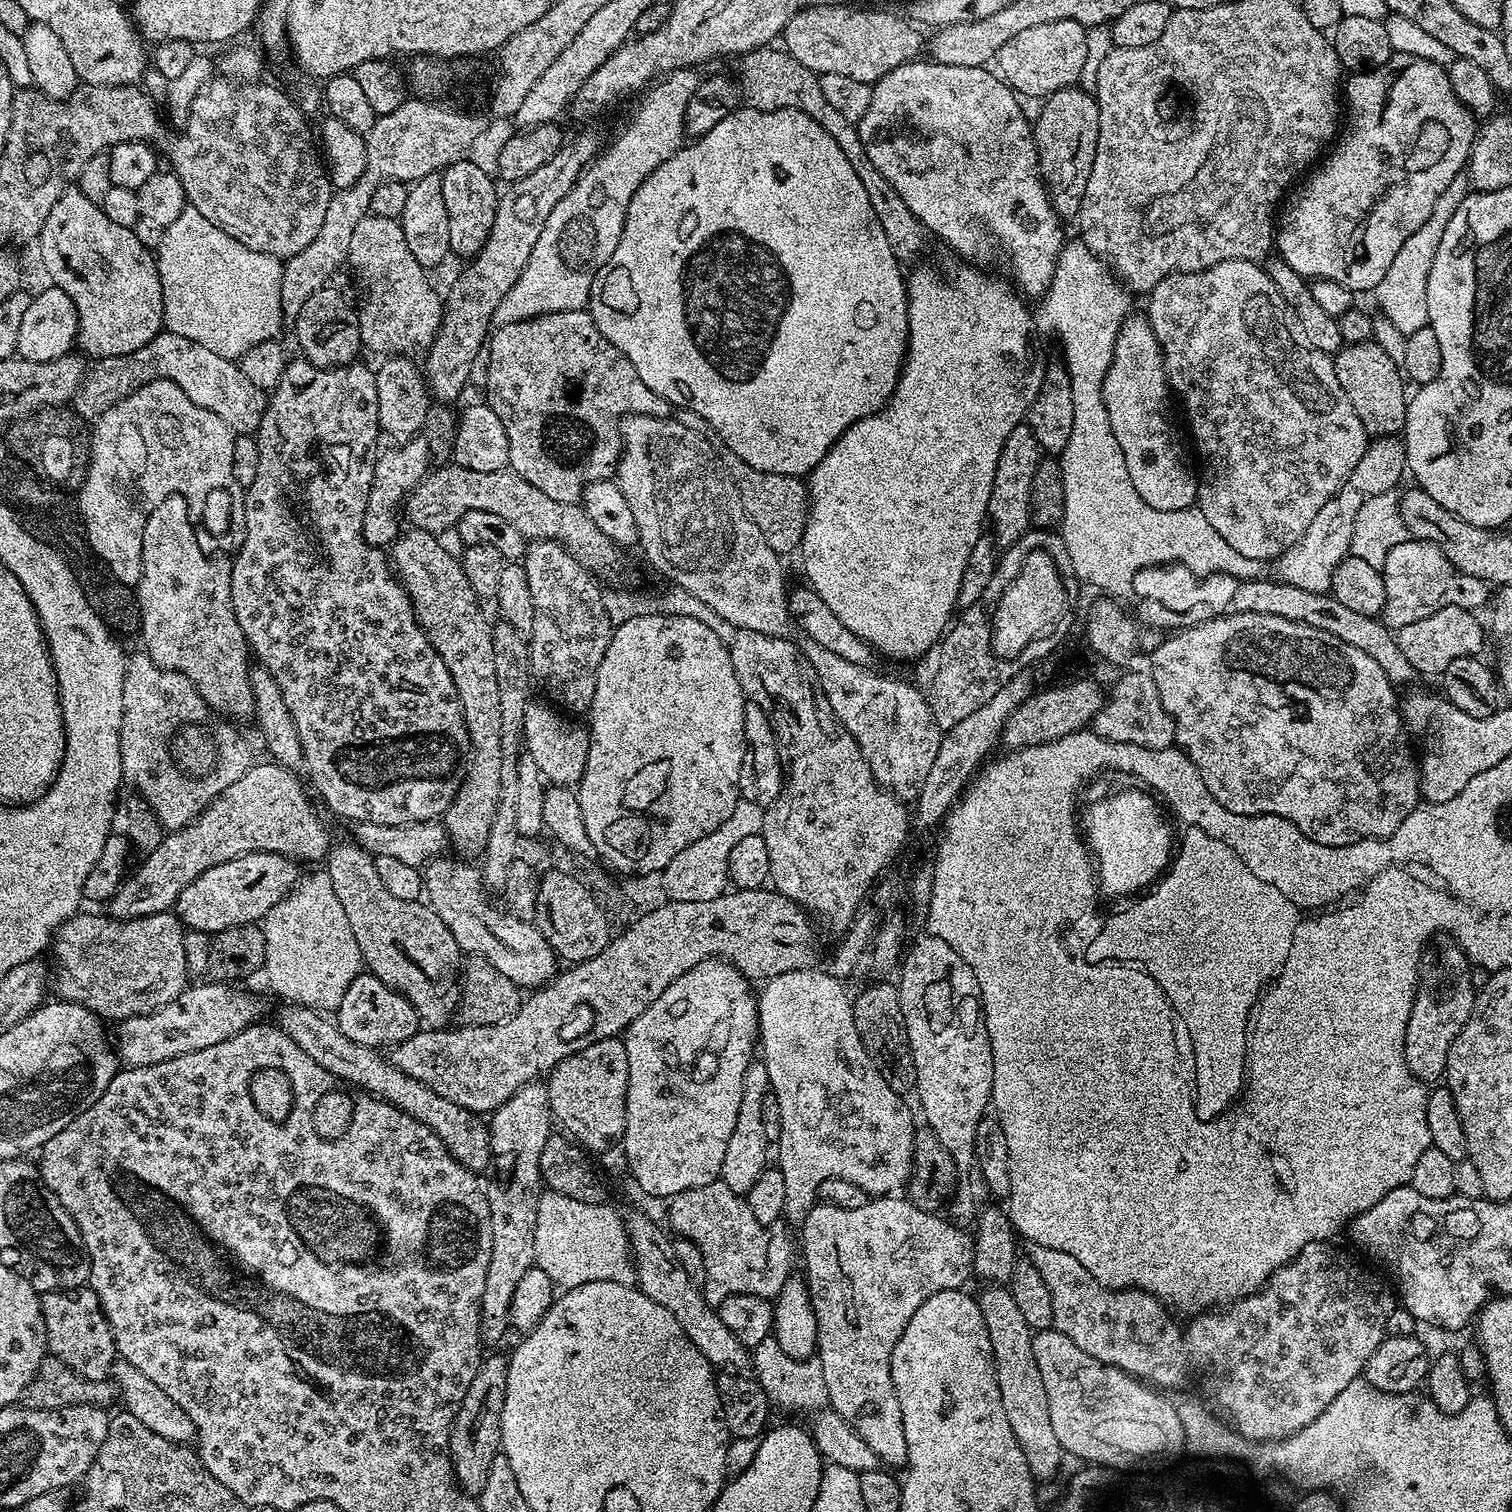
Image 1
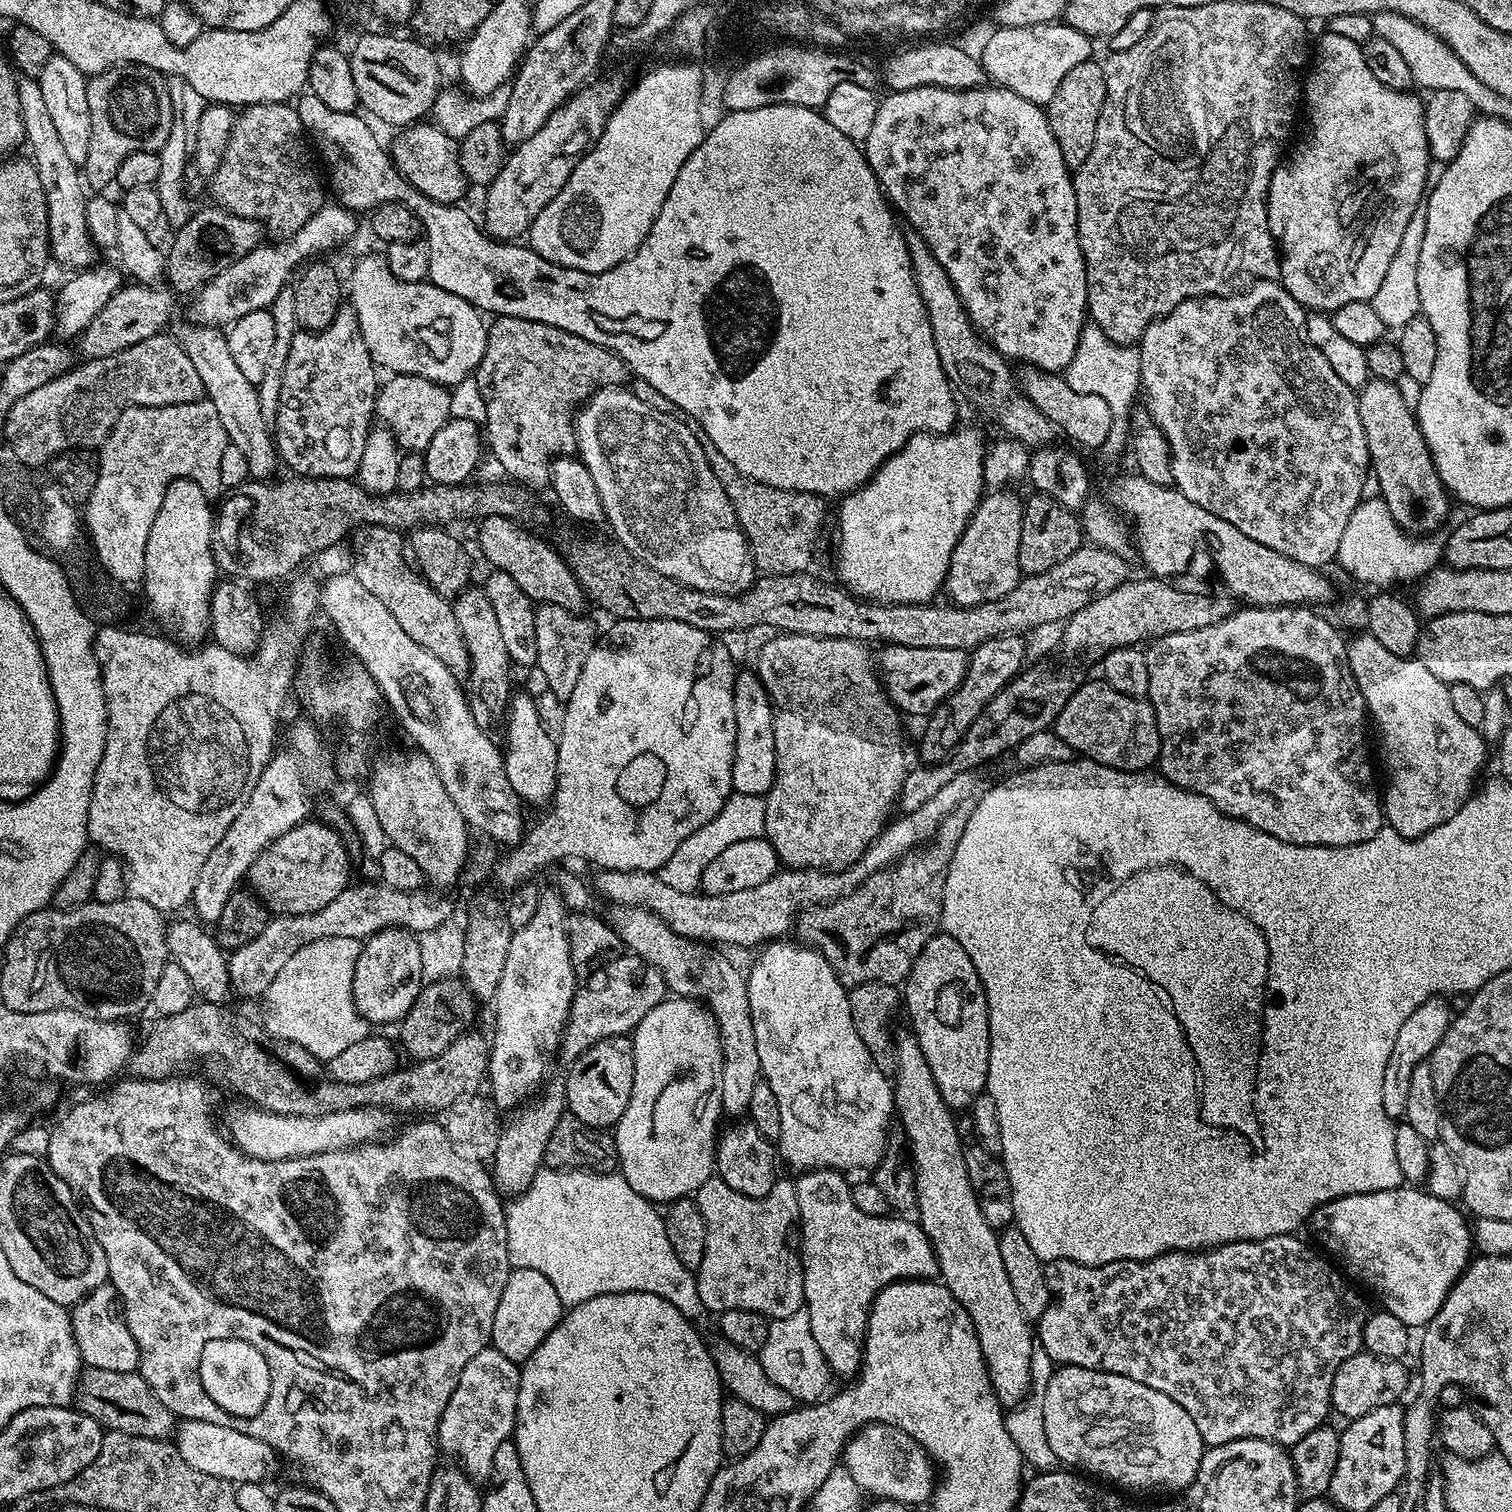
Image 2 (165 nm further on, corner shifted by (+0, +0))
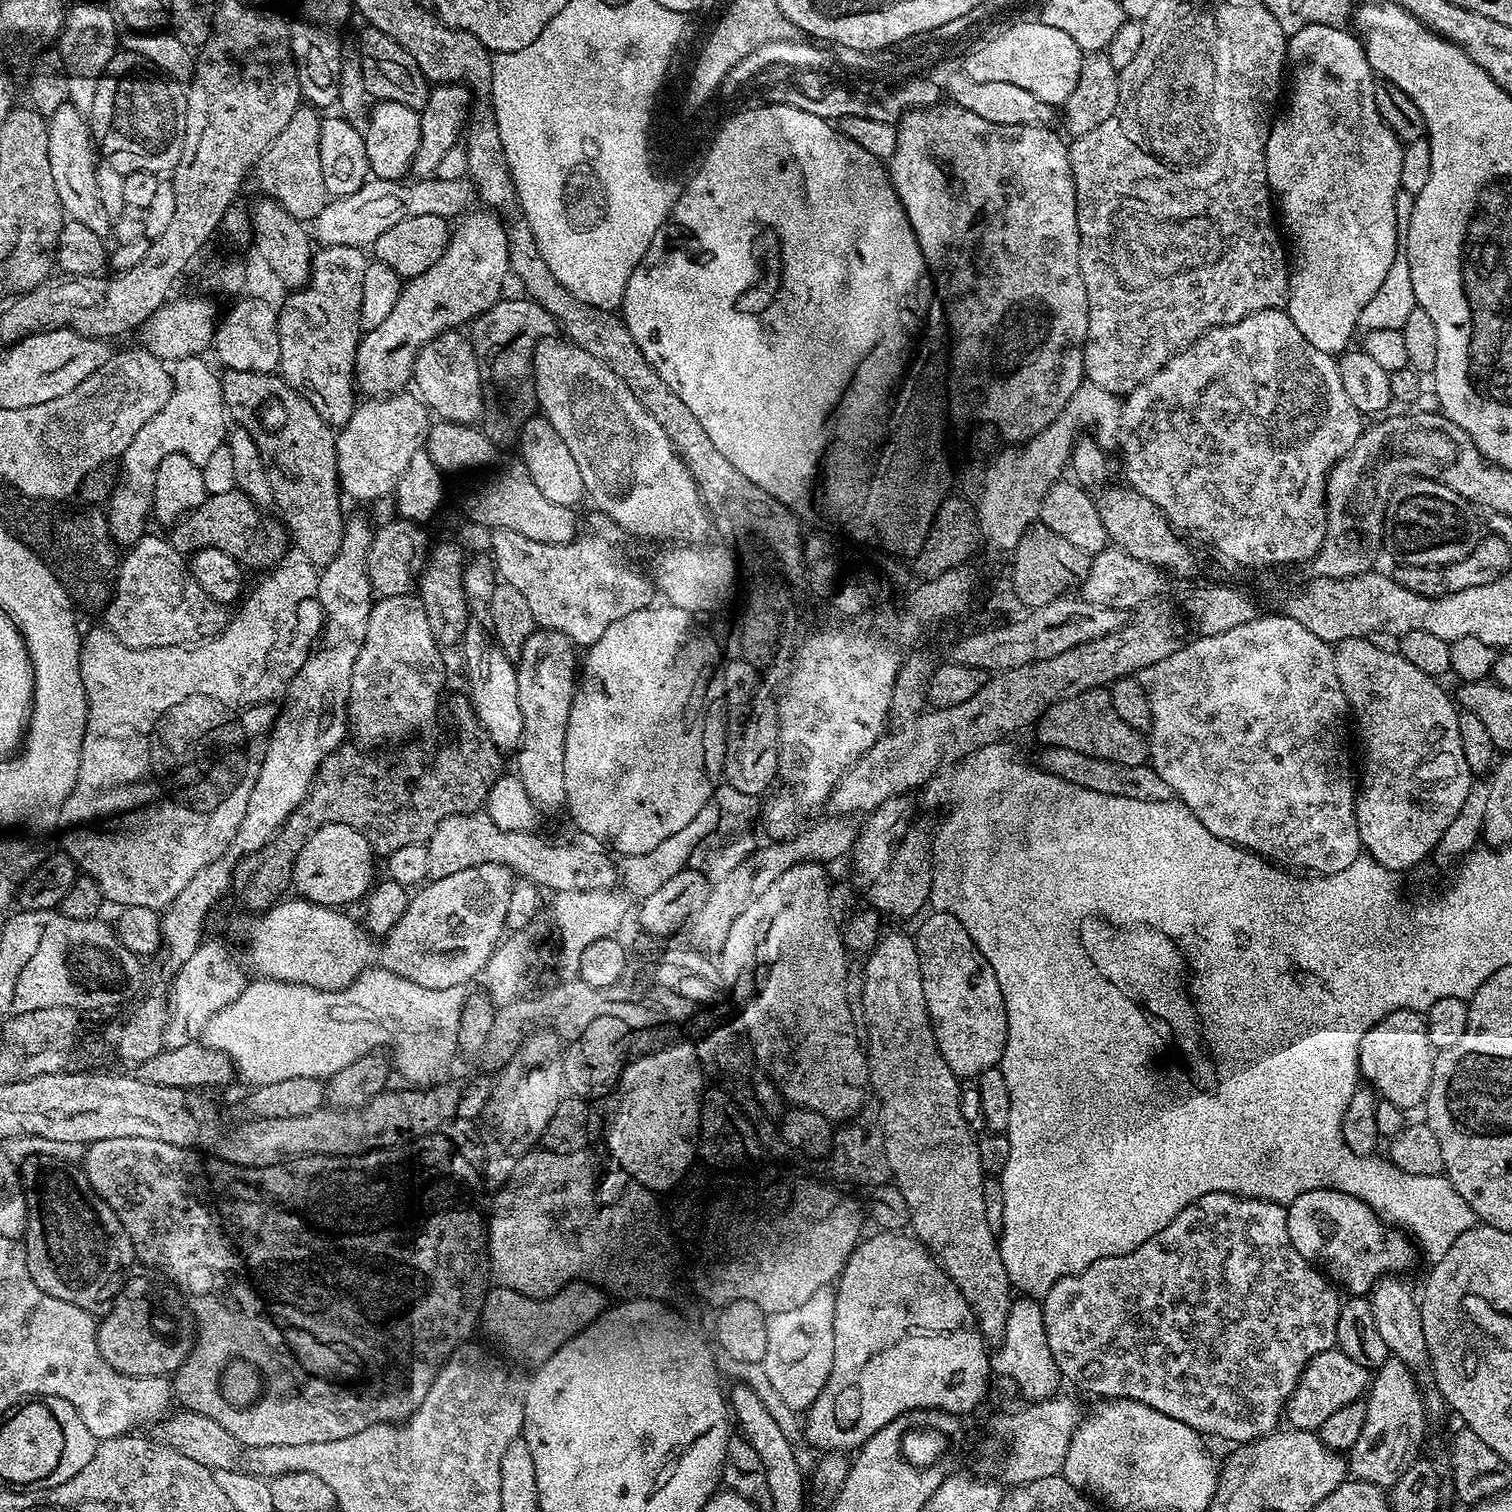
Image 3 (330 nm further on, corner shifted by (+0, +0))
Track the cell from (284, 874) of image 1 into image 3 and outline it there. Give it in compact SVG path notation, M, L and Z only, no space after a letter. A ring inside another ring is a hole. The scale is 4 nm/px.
M323 824L298 850L292 867L291 887L295 895L311 904L321 904L327 908L343 909L344 904L355 900L363 901L373 887L372 843L362 832L354 830L349 824Z

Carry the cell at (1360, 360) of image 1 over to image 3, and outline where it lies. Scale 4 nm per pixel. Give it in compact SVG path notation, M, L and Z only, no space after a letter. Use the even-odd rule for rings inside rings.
M1424 476L1404 478L1400 484L1391 489L1388 494L1388 505L1384 515L1384 538L1387 547L1392 547L1392 552L1397 556L1397 561L1414 566L1426 566L1427 568L1444 568L1447 564L1453 564L1472 551L1475 544L1482 539L1482 531L1476 525L1476 516L1473 505L1464 500L1450 486L1442 486L1442 482L1427 480Z

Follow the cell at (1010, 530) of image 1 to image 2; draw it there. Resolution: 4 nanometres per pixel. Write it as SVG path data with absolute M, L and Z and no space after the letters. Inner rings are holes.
M992 490L981 499L974 514L968 519L962 538L958 538L958 546L954 546L954 554L950 554L950 570L944 579L943 591L948 592L947 599L957 607L972 607L997 601L1022 579L1018 566L1018 542L1022 542L1022 518L1024 517L1024 500L1016 497L1012 490Z

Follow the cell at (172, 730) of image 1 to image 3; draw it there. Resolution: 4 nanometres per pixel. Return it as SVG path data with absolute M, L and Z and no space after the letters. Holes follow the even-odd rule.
M307 562L299 563L285 563L269 571L265 575L268 577L249 594L248 601L246 596L239 605L240 613L237 616L235 613L227 626L207 642L191 646L179 644L161 648L131 648L123 644L106 626L92 628L89 632L87 629L83 633L80 641L80 673L88 699L88 721L82 742L78 778L74 782L74 790L66 798L64 807L60 809L61 821L65 825L68 823L63 851L74 861L83 875L91 876L98 884L109 905L116 904L115 906L120 908L146 906L157 910L167 908L202 870L207 870L214 862L221 860L230 842L234 842L234 834L238 834L238 826L242 826L242 818L246 814L246 802L250 802L250 790L254 790L254 782L258 782L260 764L264 761L264 749L272 725L280 715L282 701L285 699L292 677L296 675L295 663L284 664L288 660L288 651L292 648L292 635L296 632L296 611L308 599L312 600L315 597L316 587L319 585L317 569Z

